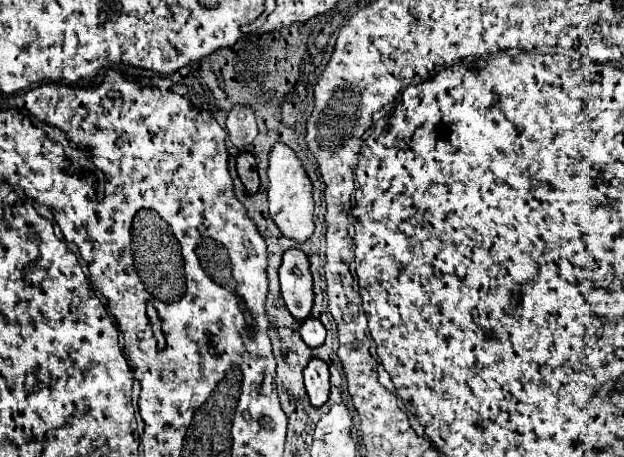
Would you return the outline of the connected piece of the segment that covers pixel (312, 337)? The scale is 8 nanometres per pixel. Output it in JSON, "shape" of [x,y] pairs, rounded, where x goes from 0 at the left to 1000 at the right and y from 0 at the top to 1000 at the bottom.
{"shape":[[[497,694],[497,698],[481,716],[481,733],[484,733],[484,742],[487,742],[487,751],[490,751],[494,759],[513,759],[513,755],[519,755],[522,720],[519,720],[519,711],[516,711],[510,698]]]}

